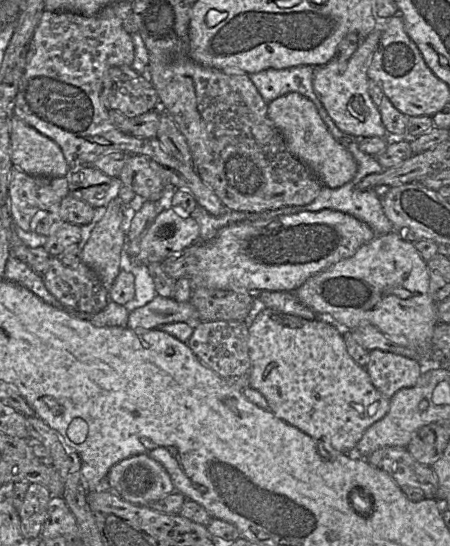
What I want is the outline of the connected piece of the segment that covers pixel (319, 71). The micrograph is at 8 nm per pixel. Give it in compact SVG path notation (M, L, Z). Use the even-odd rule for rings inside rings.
M380 25L366 37L362 38L351 58L346 63L330 60L327 64L315 67L313 88L335 125L344 133L355 137L386 137L387 130L382 123L379 106L369 94L368 67L381 38Z

